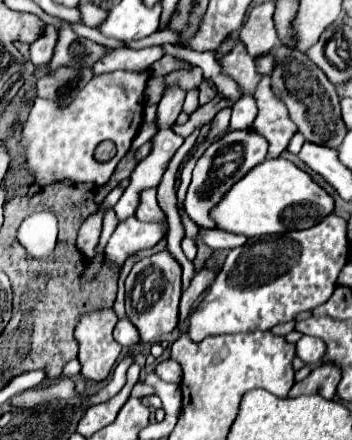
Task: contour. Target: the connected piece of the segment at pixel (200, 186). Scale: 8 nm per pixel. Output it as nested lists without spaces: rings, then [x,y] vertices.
[[[247,128],[247,130],[233,130],[225,134],[221,140],[213,142],[203,156],[197,160],[193,168],[193,180],[189,184],[187,196],[185,196],[185,212],[187,216],[205,228],[213,228],[215,224],[209,218],[209,210],[221,200],[221,196],[237,182],[241,180],[253,166],[263,162],[267,158],[267,140],[259,136],[259,132]]]

